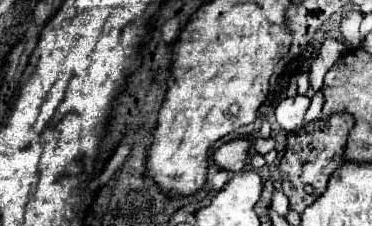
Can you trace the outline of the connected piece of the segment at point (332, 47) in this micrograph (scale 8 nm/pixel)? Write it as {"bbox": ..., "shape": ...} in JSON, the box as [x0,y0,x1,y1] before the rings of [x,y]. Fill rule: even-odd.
{"bbox":[307,38,346,98],"shape":[[[326,38],[322,42],[322,48],[316,56],[316,60],[312,62],[312,68],[310,68],[310,87],[307,92],[307,96],[312,98],[320,88],[322,88],[322,82],[324,82],[324,74],[338,62],[338,58],[346,54],[346,46],[334,38]]]}

